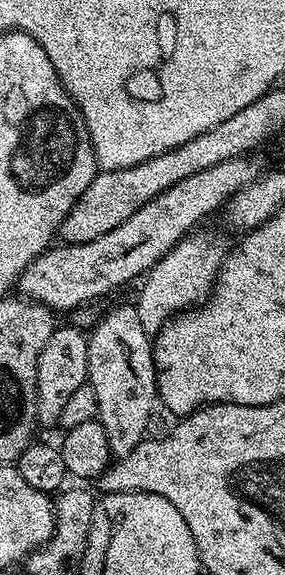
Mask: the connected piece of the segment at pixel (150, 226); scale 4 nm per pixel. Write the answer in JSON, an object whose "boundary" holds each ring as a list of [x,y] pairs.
{"boundary":[[[258,154],[228,158],[228,162],[216,162],[200,174],[192,174],[176,186],[168,186],[164,194],[156,194],[152,202],[144,202],[132,218],[120,222],[116,230],[92,238],[83,244],[64,244],[51,246],[39,254],[24,271],[18,275],[17,291],[27,300],[37,300],[55,313],[73,313],[75,310],[91,305],[94,301],[125,286],[129,280],[137,281],[145,277],[156,262],[164,259],[205,216],[221,209],[232,194],[244,190],[264,172]]]}

